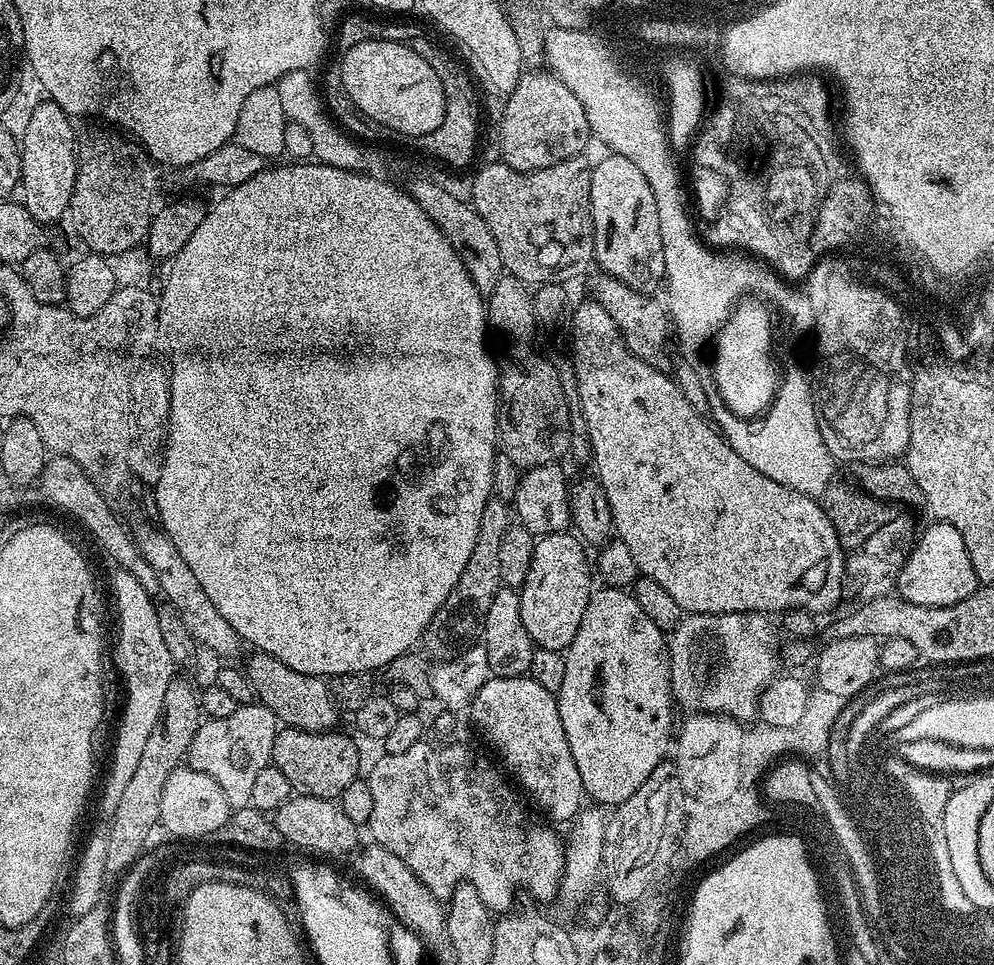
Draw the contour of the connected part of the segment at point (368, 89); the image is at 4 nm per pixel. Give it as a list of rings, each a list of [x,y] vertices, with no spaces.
[[[360,40],[352,44],[338,60],[341,68],[344,95],[352,100],[352,107],[357,111],[381,123],[384,127],[400,136],[415,138],[422,134],[430,134],[442,126],[442,118],[446,110],[444,87],[430,62],[422,58],[407,43],[399,44],[396,40]]]

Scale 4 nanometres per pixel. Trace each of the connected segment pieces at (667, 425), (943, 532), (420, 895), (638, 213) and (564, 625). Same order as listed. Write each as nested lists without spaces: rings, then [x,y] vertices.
[[[585,299],[585,304],[577,303],[572,309],[571,340],[574,366],[577,368],[578,394],[581,395],[582,414],[586,420],[589,442],[592,444],[591,459],[596,462],[595,479],[599,481],[601,490],[605,492],[612,515],[612,528],[622,542],[626,542],[626,550],[634,554],[637,573],[641,577],[649,576],[678,607],[691,614],[734,614],[735,612],[763,612],[765,614],[783,614],[800,608],[813,614],[828,612],[840,600],[846,584],[846,552],[840,546],[840,539],[830,526],[830,518],[826,518],[824,505],[819,499],[803,496],[790,486],[782,486],[782,482],[774,482],[766,478],[750,462],[742,462],[738,454],[724,441],[724,437],[703,415],[700,415],[682,394],[669,373],[654,370],[642,358],[638,358],[629,350],[624,341],[617,335],[616,327],[610,314],[602,310],[595,300]]]
[[[932,522],[932,525],[920,536],[916,545],[911,545],[905,555],[900,577],[894,588],[906,603],[916,603],[920,607],[946,607],[962,602],[968,595],[974,594],[978,587],[976,571],[966,554],[966,542],[954,526]]]
[[[375,842],[369,843],[369,845],[369,848],[362,849],[363,847],[361,847],[351,857],[357,874],[365,881],[360,880],[373,893],[379,894],[383,903],[390,909],[392,916],[399,923],[405,924],[410,930],[416,932],[429,949],[447,949],[449,947],[448,918],[441,899],[425,887],[424,883],[414,874],[414,870],[410,870],[410,866],[406,866],[402,862],[402,858],[398,858],[398,854],[386,850],[381,844]]]
[[[604,154],[597,164],[591,165],[592,177],[590,178],[590,214],[592,215],[592,233],[594,234],[594,260],[597,265],[601,264],[603,271],[607,275],[613,276],[618,282],[622,282],[626,286],[630,286],[634,290],[645,294],[655,293],[656,287],[660,288],[665,283],[666,263],[662,254],[661,235],[658,234],[658,206],[654,202],[654,190],[650,190],[650,182],[646,182],[646,174],[642,174],[642,170],[638,170],[638,166],[634,166],[634,162],[630,162],[630,158],[622,158],[615,154]]]
[[[571,531],[555,532],[536,541],[534,558],[530,558],[530,574],[526,574],[526,582],[518,589],[522,626],[526,626],[526,634],[530,634],[536,648],[564,652],[574,642],[578,626],[582,626],[582,614],[586,614],[588,599],[594,591],[594,572],[583,547]]]

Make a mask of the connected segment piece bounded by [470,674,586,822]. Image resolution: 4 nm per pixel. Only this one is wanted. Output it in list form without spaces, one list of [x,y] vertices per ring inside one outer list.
[[[528,674],[514,678],[492,676],[472,699],[470,715],[473,726],[500,755],[499,763],[516,775],[515,783],[536,799],[549,821],[572,822],[580,816],[580,803],[586,800],[584,787],[578,766],[574,766],[574,754],[570,754],[570,742],[566,742],[566,730],[562,730],[554,693],[538,686]]]

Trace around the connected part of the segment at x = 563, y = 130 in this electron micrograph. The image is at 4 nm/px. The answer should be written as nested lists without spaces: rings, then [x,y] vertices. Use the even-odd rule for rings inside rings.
[[[528,70],[521,75],[514,90],[507,93],[504,113],[500,116],[500,152],[503,163],[509,164],[519,172],[542,170],[546,166],[554,166],[563,160],[570,160],[581,155],[580,152],[590,141],[588,119],[578,98],[548,70]]]

